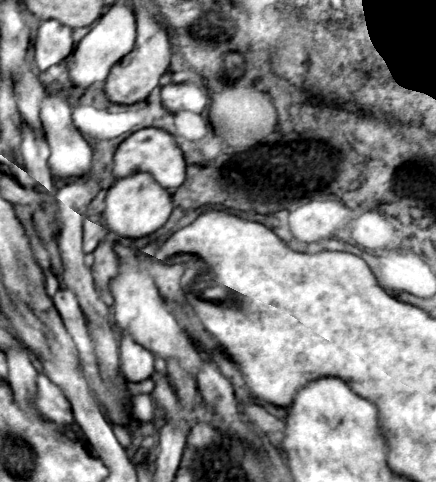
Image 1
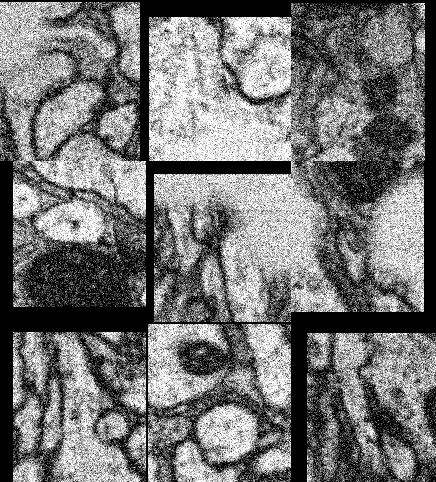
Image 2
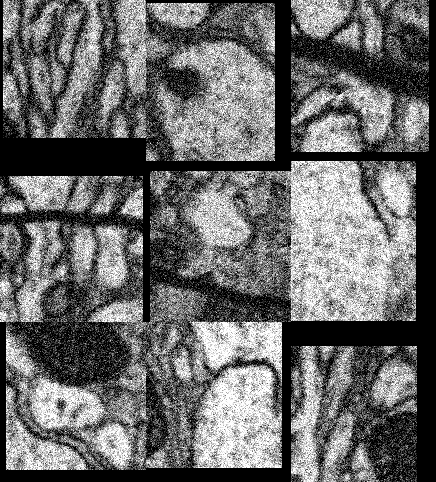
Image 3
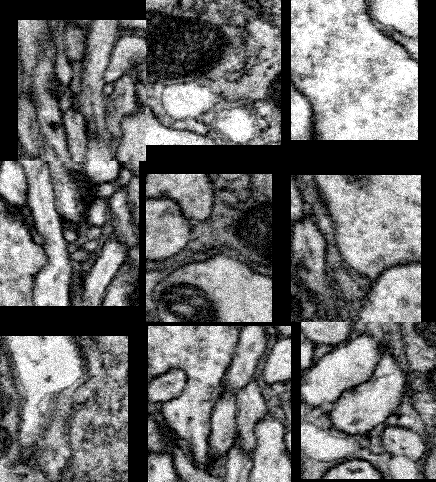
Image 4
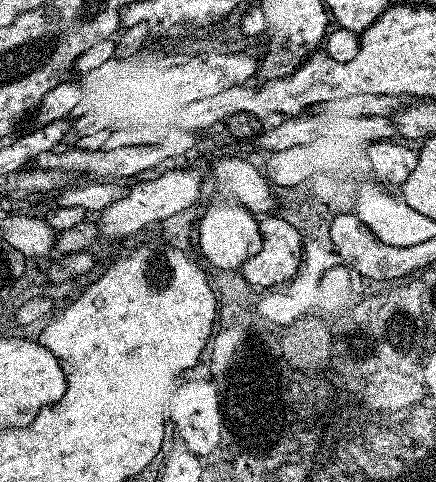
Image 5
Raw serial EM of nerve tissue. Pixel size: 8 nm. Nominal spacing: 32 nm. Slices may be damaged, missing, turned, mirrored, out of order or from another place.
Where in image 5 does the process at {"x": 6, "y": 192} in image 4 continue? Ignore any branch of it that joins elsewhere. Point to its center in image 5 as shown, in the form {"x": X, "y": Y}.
{"x": 55, "y": 105}

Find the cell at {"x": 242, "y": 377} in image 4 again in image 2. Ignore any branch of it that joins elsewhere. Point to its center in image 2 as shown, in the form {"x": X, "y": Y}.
{"x": 26, "y": 480}

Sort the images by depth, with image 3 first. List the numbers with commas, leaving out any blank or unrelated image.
3, 5, 2, 1, 4

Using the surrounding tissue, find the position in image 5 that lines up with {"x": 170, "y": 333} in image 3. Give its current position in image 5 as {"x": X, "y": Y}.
{"x": 61, "y": 285}

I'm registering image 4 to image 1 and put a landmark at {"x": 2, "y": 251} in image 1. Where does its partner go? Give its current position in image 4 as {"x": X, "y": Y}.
{"x": 27, "y": 55}

